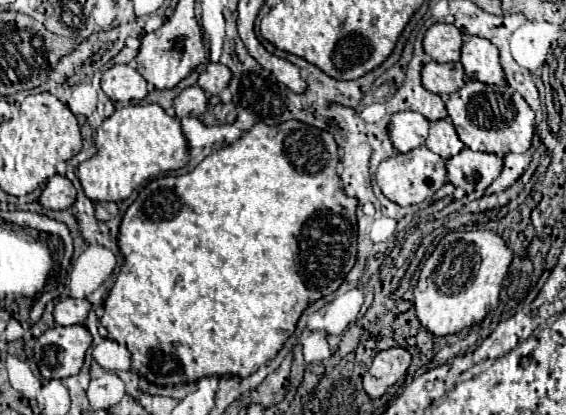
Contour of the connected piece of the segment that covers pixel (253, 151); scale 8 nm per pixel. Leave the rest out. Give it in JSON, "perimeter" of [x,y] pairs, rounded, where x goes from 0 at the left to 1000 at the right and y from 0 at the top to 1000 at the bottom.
{"perimeter":[[[509,289],[509,294],[491,299],[491,304],[484,304],[484,308],[477,308],[477,304],[470,304],[470,299],[449,299],[438,318],[428,323],[424,337],[417,337],[417,342],[406,347],[406,352],[396,352],[396,357],[375,366],[375,371],[364,376],[339,414],[322,419],[322,424],[314,424],[314,429],[311,429],[311,424],[286,424],[286,429],[265,434],[265,439],[247,458],[244,477],[230,492],[230,501],[223,506],[223,516],[216,520],[216,540],[212,540],[212,559],[208,559],[208,598],[212,598],[212,607],[216,607],[216,617],[219,617],[219,646],[212,651],[212,660],[208,660],[208,670],[205,670],[205,680],[201,680],[201,689],[198,689],[187,728],[184,728],[184,761],[177,766],[177,781],[191,795],[191,814],[201,819],[201,824],[208,824],[208,829],[216,829],[216,834],[223,834],[226,848],[233,853],[233,892],[247,896],[247,906],[258,911],[265,925],[297,930],[297,925],[346,920],[346,916],[364,911],[364,906],[399,906],[399,901],[403,901],[403,906],[413,906],[413,911],[435,911],[435,906],[449,901],[463,877],[477,872],[477,867],[491,853],[491,843],[502,834],[502,824],[509,819],[509,810],[523,795],[523,781],[527,781],[527,766],[534,761],[534,752],[537,752],[548,733],[555,733],[558,723],[565,723],[569,713],[580,713],[580,708],[587,708],[590,699],[597,699],[597,689],[608,680],[611,660],[622,651],[622,641],[625,641],[625,631],[629,631],[629,492],[633,492],[633,487],[629,487],[625,477],[611,472],[611,467],[601,458],[601,429],[597,429],[597,419],[594,419],[594,400],[597,400],[597,352],[594,352],[594,342],[590,342],[590,333],[587,333],[583,318],[562,313],[562,308],[555,308],[555,304],[548,304],[548,299],[534,299],[534,294],[527,294],[527,289]]]}

